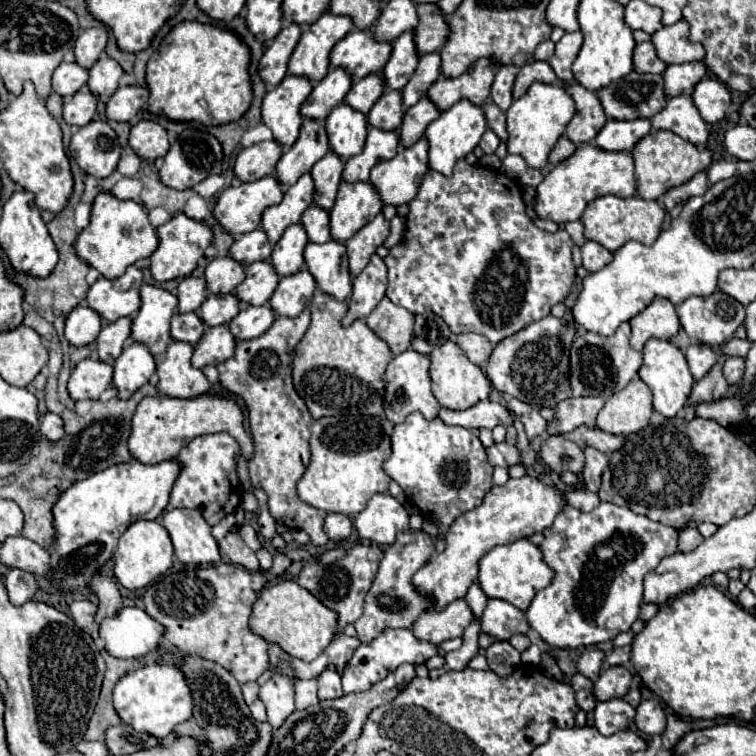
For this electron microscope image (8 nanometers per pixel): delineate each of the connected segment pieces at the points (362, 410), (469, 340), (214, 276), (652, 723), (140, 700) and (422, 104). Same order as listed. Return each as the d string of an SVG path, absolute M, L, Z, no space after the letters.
M321 290L315 292L309 308L311 308L311 326L301 338L299 346L295 348L293 356L293 384L299 396L305 400L311 416L323 418L331 414L367 414L367 416L381 416L383 402L385 402L385 368L391 362L393 354L383 338L379 338L365 320L357 320L351 326L343 326L341 318L347 312L347 300L331 298Z
M471 332L469 334L459 334L455 342L465 352L465 356L481 368L487 364L487 358L495 348L491 342L487 342L487 338L483 338L481 334L471 334Z
M231 256L215 258L205 270L205 280L213 294L229 294L245 280L245 266Z
M643 700L637 706L637 716L635 716L635 724L641 732L653 736L653 734L661 734L665 730L665 712L661 702L657 700Z
M149 664L123 676L113 690L113 706L119 718L131 724L139 732L147 732L155 738L167 738L177 724L183 724L193 716L193 692L179 666Z
M421 98L415 106L407 108L399 132L399 138L403 138L403 146L411 146L411 142L417 142L425 134L427 126L439 118L439 114L441 110L429 98Z

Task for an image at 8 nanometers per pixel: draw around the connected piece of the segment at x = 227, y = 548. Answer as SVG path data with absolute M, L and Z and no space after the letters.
M231 530L225 538L219 540L219 550L221 550L221 556L231 564L241 564L247 570L259 568L259 560L255 552L241 540L241 536L235 530Z

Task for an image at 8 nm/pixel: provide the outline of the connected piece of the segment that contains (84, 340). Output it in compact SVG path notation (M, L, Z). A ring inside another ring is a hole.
M79 304L75 310L71 310L71 314L67 316L65 322L65 338L73 344L73 346L85 346L95 342L95 338L99 336L101 330L101 316L91 310L85 304Z

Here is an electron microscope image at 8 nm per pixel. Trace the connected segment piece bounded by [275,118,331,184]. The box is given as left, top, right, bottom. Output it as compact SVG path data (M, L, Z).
M305 118L297 142L281 156L281 160L275 168L279 182L295 184L329 150L331 148L329 148L329 136L325 130L325 120Z

